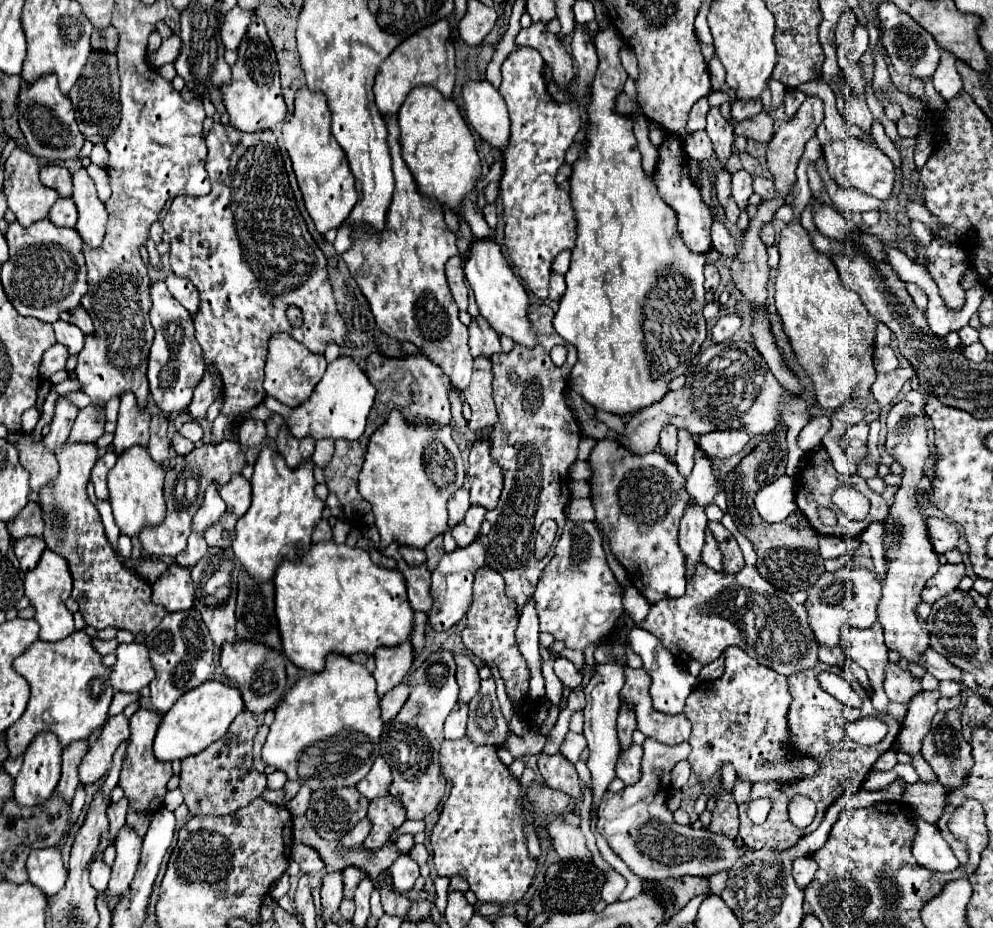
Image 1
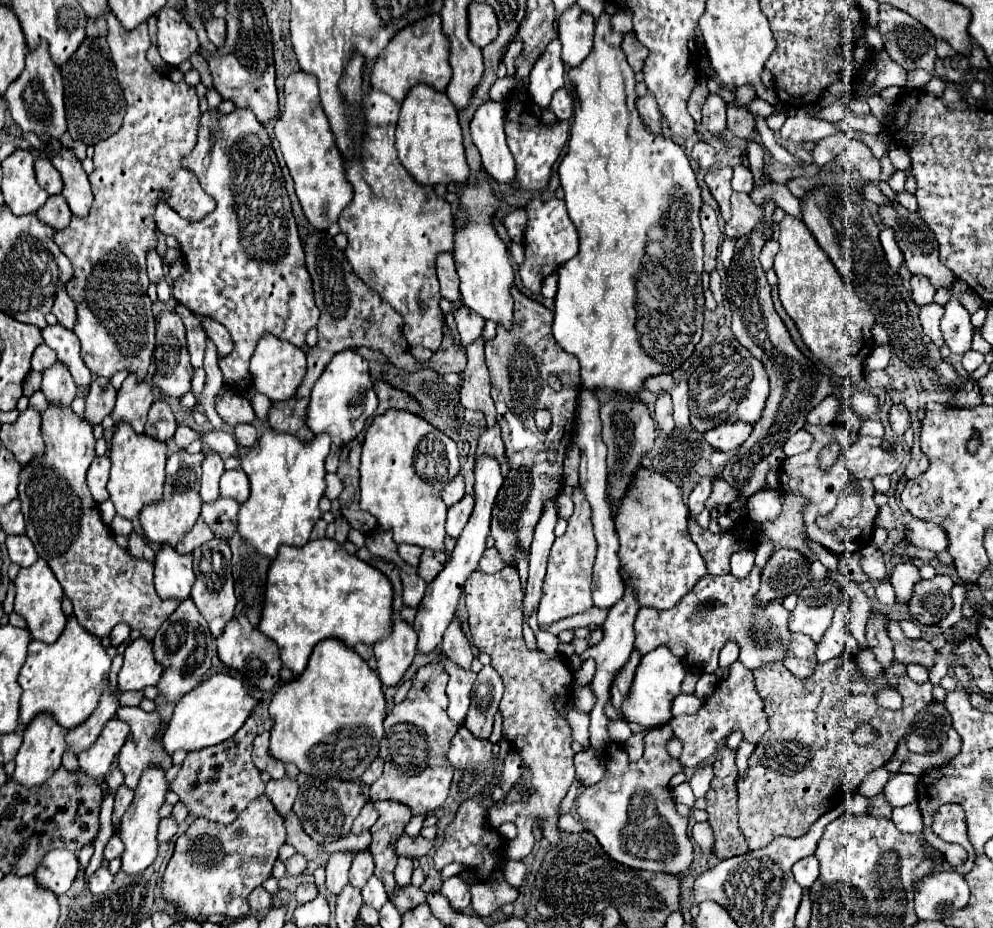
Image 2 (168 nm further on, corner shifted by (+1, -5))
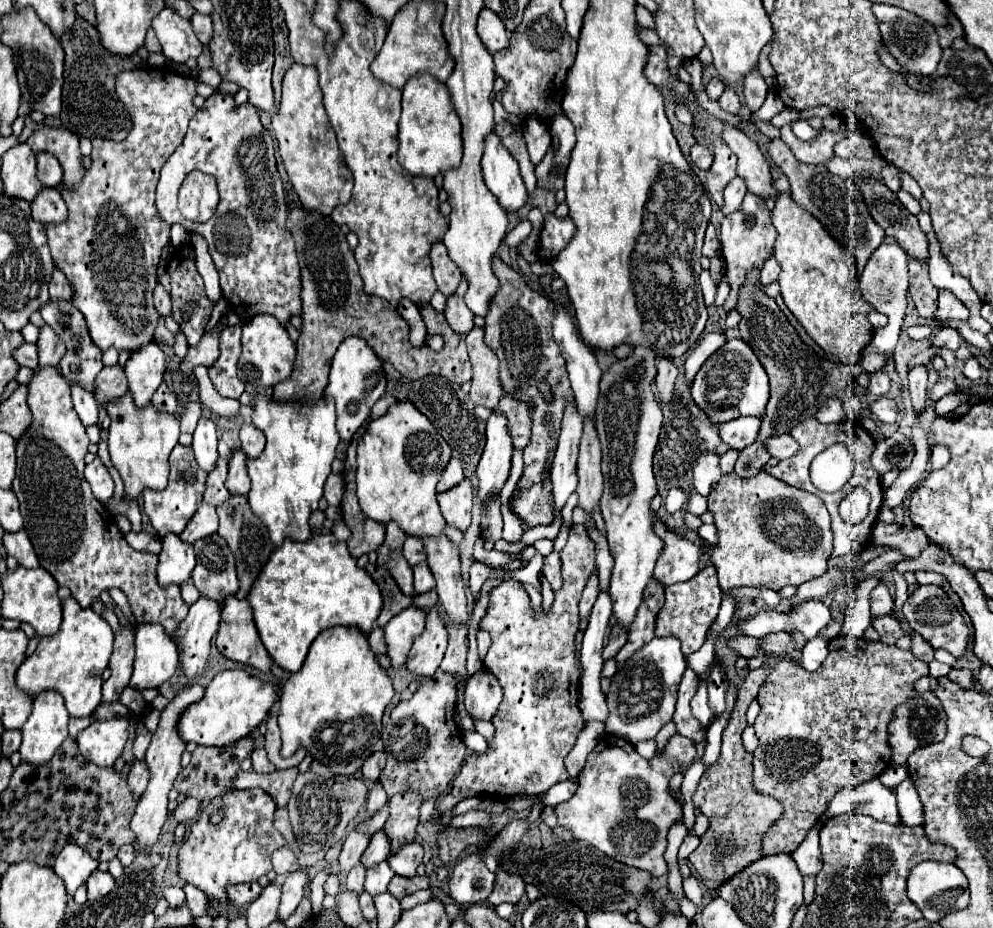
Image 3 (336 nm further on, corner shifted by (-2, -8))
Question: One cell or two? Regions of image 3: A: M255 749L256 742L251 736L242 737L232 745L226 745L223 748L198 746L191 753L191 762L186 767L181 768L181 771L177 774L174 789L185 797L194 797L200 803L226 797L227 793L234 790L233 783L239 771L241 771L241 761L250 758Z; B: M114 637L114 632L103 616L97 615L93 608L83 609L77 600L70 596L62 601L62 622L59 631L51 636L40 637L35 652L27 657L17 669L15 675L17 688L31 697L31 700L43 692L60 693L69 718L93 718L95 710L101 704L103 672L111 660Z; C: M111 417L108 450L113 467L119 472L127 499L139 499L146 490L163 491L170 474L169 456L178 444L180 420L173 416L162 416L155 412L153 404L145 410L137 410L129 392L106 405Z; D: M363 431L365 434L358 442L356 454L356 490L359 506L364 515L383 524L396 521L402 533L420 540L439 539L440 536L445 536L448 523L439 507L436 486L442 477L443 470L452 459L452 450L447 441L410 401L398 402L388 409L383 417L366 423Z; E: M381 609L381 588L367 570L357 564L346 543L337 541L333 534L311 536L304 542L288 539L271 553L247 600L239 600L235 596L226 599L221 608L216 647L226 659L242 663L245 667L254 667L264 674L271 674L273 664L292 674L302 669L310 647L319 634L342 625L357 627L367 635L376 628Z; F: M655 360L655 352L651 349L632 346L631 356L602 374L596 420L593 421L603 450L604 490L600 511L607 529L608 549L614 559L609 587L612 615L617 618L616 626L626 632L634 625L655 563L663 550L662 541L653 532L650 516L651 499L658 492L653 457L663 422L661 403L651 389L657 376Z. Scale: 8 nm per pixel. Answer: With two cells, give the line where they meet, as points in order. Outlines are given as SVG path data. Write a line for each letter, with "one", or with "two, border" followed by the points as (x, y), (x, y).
A: one
B: one
C: one
D: one
E: two, border (247, 600), (256, 631), (274, 663)
F: one

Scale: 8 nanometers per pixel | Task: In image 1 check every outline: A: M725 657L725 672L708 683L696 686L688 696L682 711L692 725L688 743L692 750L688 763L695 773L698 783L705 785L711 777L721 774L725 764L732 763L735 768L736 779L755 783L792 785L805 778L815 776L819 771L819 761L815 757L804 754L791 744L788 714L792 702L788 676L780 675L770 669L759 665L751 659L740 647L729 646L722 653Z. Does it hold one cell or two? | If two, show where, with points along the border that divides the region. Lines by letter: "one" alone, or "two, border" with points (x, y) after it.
A: one

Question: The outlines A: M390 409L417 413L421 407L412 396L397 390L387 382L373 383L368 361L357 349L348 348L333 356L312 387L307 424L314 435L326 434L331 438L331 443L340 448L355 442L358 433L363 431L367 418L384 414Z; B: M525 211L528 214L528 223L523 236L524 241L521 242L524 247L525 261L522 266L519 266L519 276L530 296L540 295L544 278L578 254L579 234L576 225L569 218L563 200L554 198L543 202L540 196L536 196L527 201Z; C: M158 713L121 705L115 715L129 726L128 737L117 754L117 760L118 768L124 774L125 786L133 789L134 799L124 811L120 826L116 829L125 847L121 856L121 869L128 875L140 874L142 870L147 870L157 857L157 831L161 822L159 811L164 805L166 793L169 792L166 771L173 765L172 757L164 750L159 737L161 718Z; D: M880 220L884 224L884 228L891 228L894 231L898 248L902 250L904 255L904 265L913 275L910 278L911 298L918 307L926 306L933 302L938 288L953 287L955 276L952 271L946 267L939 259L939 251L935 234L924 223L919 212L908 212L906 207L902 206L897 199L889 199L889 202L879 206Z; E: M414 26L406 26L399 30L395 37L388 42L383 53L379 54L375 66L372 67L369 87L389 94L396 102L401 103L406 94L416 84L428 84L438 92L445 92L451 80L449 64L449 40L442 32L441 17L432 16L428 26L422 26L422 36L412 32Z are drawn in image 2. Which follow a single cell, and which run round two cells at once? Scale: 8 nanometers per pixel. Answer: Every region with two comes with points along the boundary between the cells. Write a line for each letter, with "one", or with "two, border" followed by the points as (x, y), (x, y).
A: two, border (373, 383), (373, 390), (378, 401), (377, 408), (374, 411), (375, 414)
B: one
C: two, border (166, 769), (158, 766), (149, 766), (139, 776), (134, 789)
D: two, border (913, 275), (915, 273), (923, 275), (937, 288)
E: one

